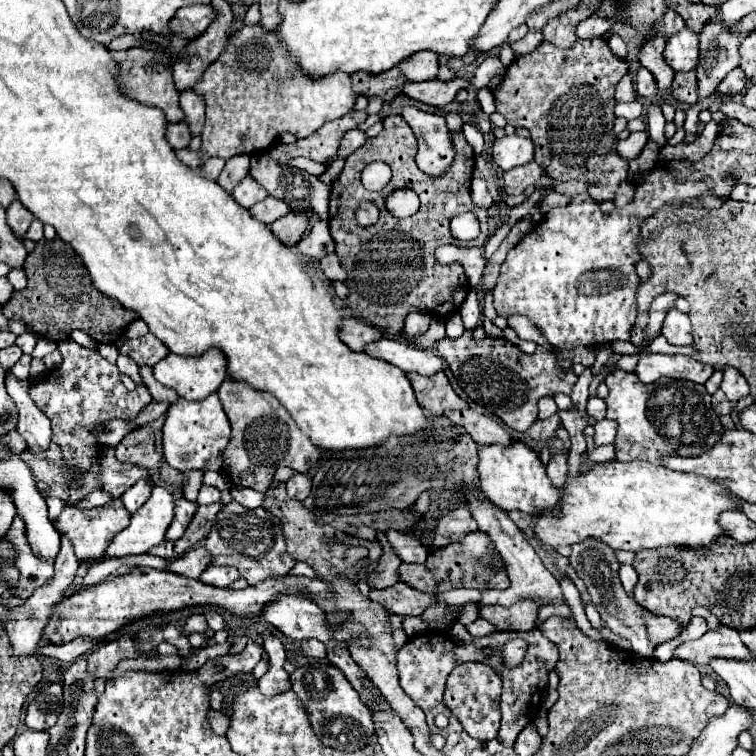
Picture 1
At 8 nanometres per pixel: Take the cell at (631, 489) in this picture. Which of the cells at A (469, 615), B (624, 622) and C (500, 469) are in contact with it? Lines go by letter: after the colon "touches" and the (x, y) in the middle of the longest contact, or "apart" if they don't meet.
A: apart
B: touches (595, 538)
C: touches (543, 512)

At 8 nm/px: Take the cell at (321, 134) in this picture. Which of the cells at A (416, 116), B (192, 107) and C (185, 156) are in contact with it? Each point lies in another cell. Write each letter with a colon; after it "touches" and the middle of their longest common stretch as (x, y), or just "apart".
A: apart
B: apart
C: apart

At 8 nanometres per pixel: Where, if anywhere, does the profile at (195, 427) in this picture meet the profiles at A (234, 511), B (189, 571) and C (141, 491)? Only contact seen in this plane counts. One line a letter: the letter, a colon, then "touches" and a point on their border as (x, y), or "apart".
A: apart
B: apart
C: apart

